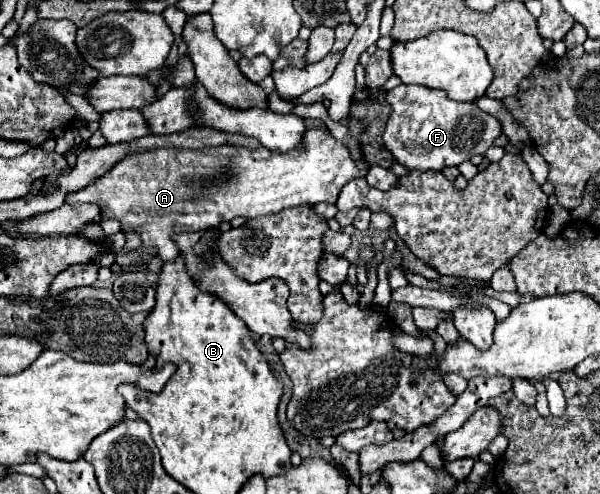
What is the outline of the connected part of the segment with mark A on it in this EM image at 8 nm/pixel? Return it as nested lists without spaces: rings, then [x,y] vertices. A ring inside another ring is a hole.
[[[308,127],[302,139],[302,147],[294,151],[278,153],[266,147],[238,147],[224,143],[216,149],[152,149],[136,155],[124,157],[116,163],[104,177],[100,177],[90,187],[76,191],[66,197],[68,203],[96,203],[102,207],[102,221],[118,219],[122,231],[134,231],[142,237],[142,243],[148,247],[158,247],[162,261],[174,261],[178,257],[178,247],[172,241],[174,233],[204,231],[218,227],[222,221],[232,221],[234,217],[262,217],[278,213],[288,207],[298,207],[304,203],[336,203],[342,187],[356,179],[366,177],[368,161],[364,159],[360,147],[360,159],[354,161],[348,145],[330,135],[324,127]]]

